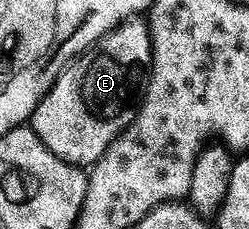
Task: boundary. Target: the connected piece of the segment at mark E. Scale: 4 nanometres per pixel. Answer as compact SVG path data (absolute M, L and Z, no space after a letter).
M135 16L120 23L104 34L87 50L72 59L56 83L46 92L46 96L36 106L30 119L30 129L62 160L81 168L91 167L112 147L112 142L131 126L144 104L148 91L148 78L152 75L152 32L143 17Z

